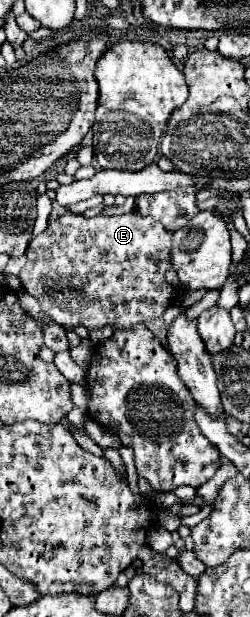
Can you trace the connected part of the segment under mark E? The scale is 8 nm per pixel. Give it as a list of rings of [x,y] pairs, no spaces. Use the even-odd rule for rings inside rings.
[[[137,211],[127,213],[127,215],[103,215],[103,213],[101,213],[101,215],[95,215],[95,217],[91,217],[91,219],[85,217],[85,215],[65,213],[65,215],[57,217],[57,219],[53,219],[41,235],[37,235],[37,237],[31,239],[31,245],[29,245],[29,249],[27,249],[27,263],[25,263],[25,267],[21,269],[19,279],[21,279],[23,287],[25,287],[25,291],[27,291],[29,295],[37,297],[39,303],[41,303],[41,307],[43,307],[47,313],[51,313],[51,317],[53,317],[57,323],[61,323],[63,327],[67,327],[67,329],[75,329],[77,325],[83,325],[83,327],[87,327],[89,331],[91,331],[91,329],[103,329],[103,327],[133,329],[133,325],[149,323],[151,319],[161,317],[161,315],[165,313],[165,309],[175,303],[175,299],[177,299],[177,295],[179,295],[181,285],[179,285],[179,281],[177,281],[177,271],[173,269],[173,265],[169,265],[171,235],[173,235],[173,233],[169,233],[159,221],[153,221],[151,217],[143,217],[143,215],[139,215]],[[63,281],[67,281],[69,287],[59,289],[59,285],[61,285]]]

